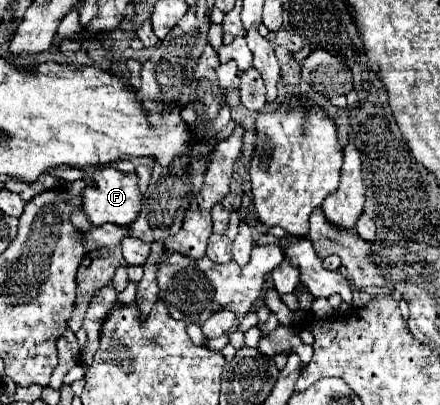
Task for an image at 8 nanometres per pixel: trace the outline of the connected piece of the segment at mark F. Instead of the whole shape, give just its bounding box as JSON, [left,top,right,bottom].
[83,165,143,227]

